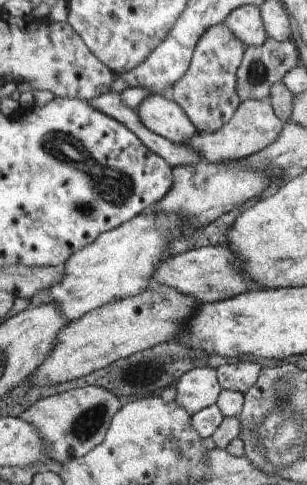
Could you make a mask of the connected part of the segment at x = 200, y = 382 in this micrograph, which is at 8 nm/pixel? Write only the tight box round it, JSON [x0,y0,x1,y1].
[175,366,223,416]

